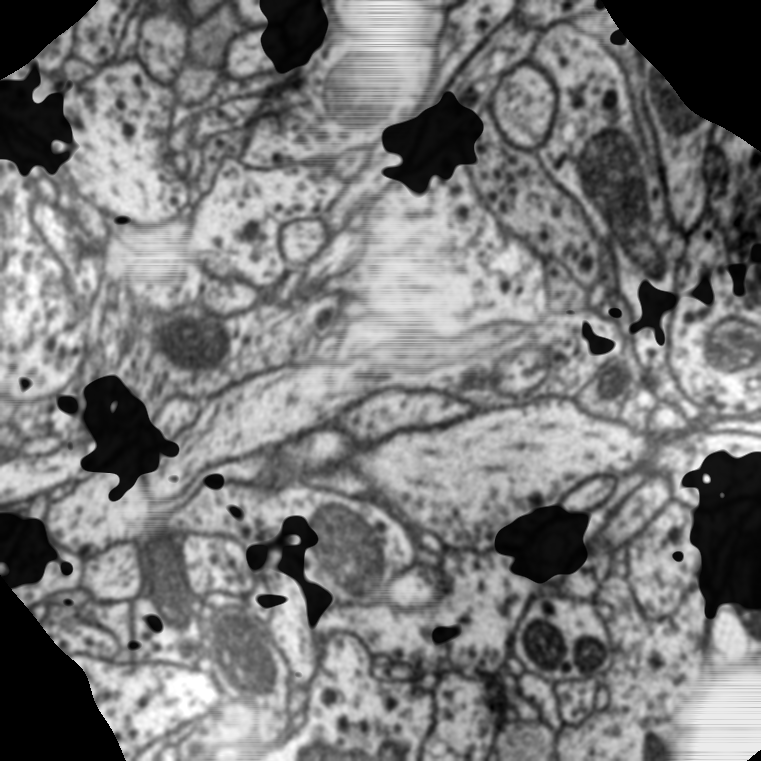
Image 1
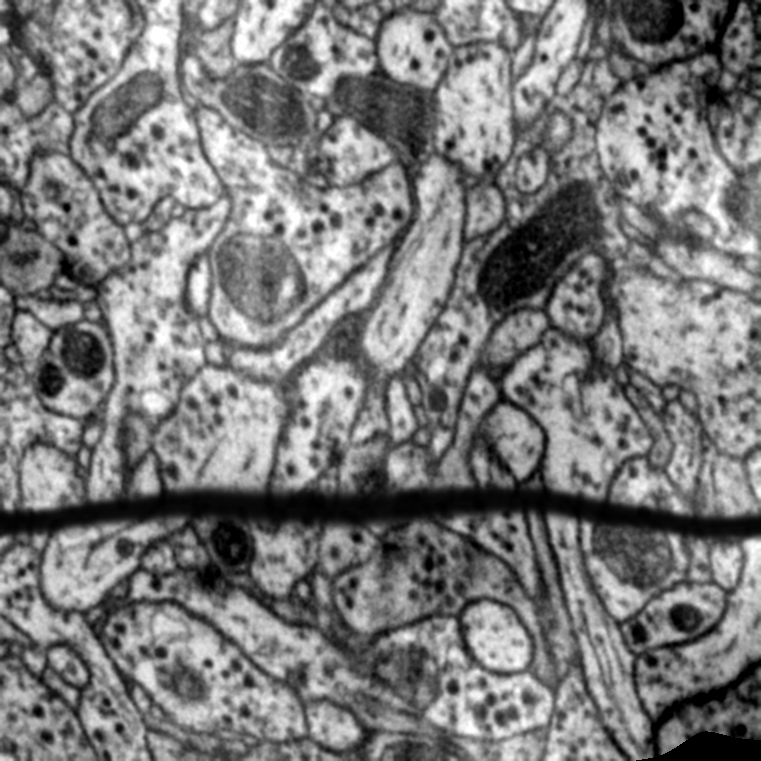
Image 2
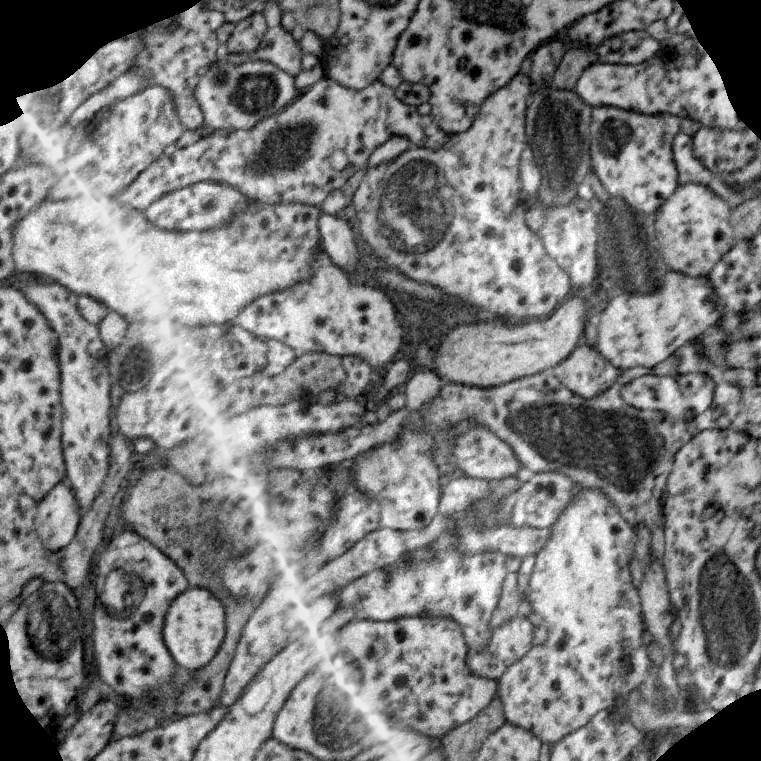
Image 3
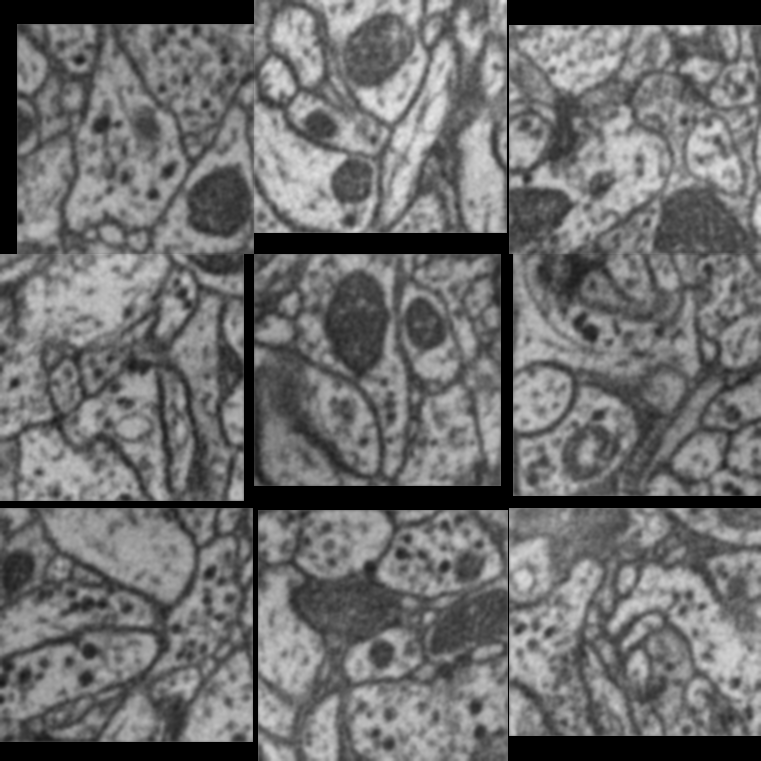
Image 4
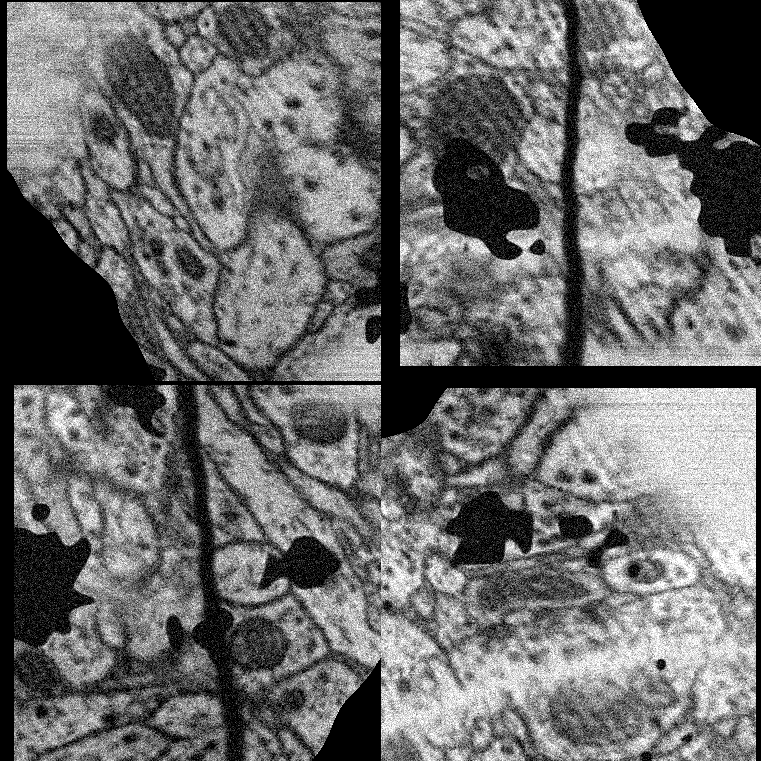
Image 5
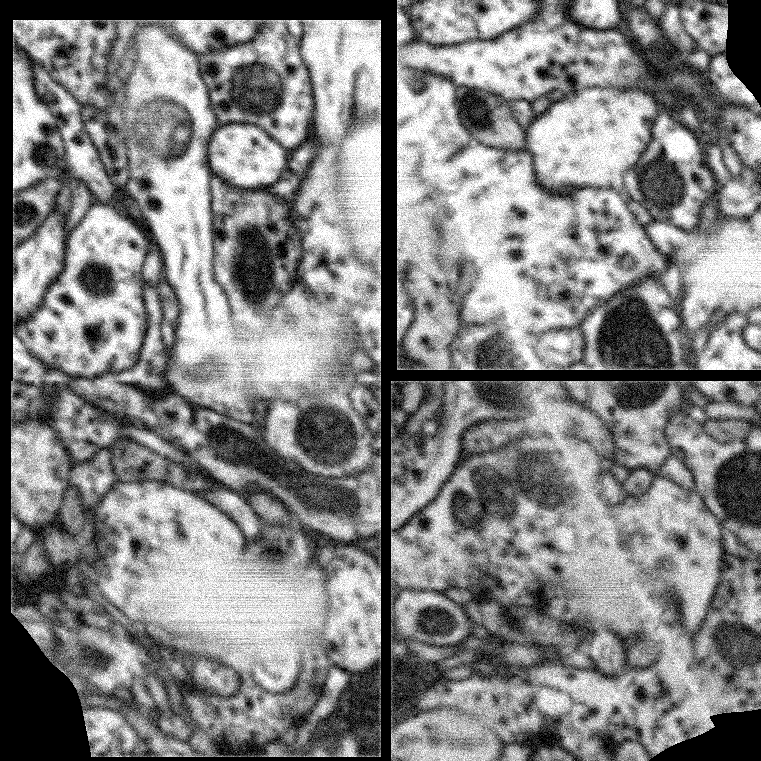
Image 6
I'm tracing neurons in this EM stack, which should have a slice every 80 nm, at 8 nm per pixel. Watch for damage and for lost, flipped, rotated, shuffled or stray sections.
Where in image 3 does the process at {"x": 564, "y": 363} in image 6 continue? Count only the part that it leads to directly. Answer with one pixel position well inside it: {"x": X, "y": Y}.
{"x": 338, "y": 243}

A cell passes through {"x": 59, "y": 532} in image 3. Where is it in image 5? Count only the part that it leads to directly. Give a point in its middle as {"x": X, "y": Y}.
{"x": 188, "y": 716}

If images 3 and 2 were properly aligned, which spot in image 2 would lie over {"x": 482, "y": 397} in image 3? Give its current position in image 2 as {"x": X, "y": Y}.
{"x": 456, "y": 312}

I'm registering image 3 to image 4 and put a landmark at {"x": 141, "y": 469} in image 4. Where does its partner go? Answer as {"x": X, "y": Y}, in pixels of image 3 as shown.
{"x": 408, "y": 617}

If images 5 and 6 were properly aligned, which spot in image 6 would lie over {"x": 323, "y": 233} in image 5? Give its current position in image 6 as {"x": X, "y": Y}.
{"x": 511, "y": 169}

